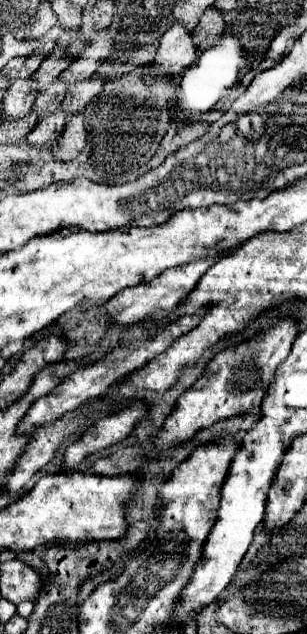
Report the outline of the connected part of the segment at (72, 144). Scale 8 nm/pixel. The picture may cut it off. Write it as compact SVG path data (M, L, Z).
M84 115L70 117L66 121L64 133L56 141L54 159L58 161L74 161L86 147L86 129L84 129Z

